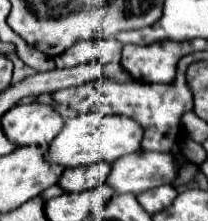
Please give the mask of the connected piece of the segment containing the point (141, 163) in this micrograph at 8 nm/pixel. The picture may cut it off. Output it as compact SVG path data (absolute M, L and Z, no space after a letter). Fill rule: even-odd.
M141 150L113 162L113 172L107 182L113 184L117 192L141 194L143 190L171 184L177 174L179 170L173 154ZM113 174L117 176L117 182L113 182Z

